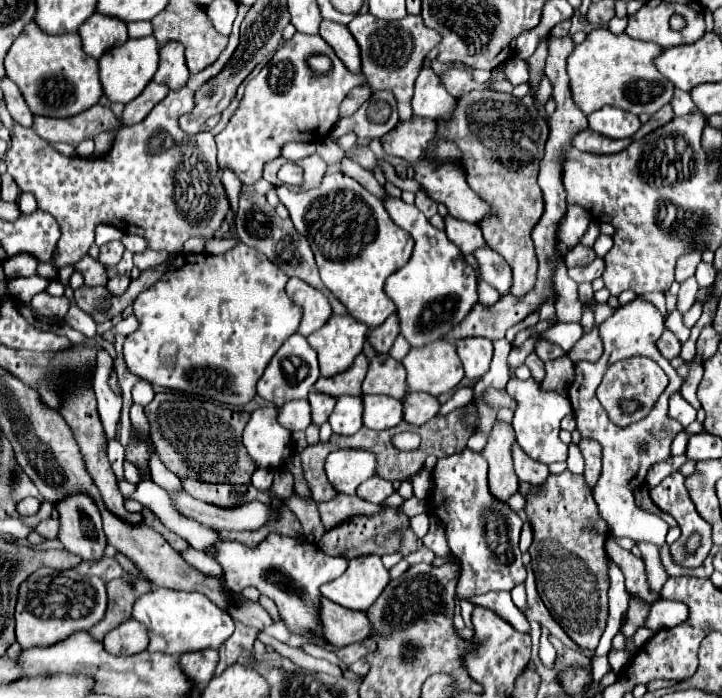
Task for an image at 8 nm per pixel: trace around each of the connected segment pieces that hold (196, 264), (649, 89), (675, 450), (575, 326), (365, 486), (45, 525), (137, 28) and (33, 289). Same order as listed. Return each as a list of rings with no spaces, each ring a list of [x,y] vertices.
[[[241,242],[219,256],[179,252],[163,278],[143,290],[133,302],[139,328],[129,334],[123,344],[127,368],[155,386],[201,394],[231,406],[251,402],[263,370],[281,344],[297,332],[301,322],[301,308],[285,294],[287,280],[289,276],[283,274],[283,270],[271,264],[261,252]]]
[[[607,28],[591,30],[585,38],[585,42],[577,44],[575,50],[567,58],[567,76],[569,76],[569,88],[571,98],[575,106],[589,116],[591,112],[603,108],[603,106],[617,106],[621,110],[629,110],[633,114],[655,114],[661,106],[665,106],[673,96],[673,86],[667,78],[663,78],[657,68],[653,66],[653,58],[659,56],[661,48],[653,42],[641,42],[629,38],[625,32],[615,36]]]
[[[683,430],[677,434],[671,445],[671,456],[678,456],[685,454],[689,434]]]
[[[569,322],[569,324],[555,324],[551,326],[547,332],[543,332],[543,336],[555,344],[559,344],[565,352],[569,352],[577,342],[579,338],[583,336],[583,326],[579,322]]]
[[[375,475],[358,486],[356,495],[367,502],[382,504],[394,492],[392,482]]]
[[[47,518],[47,520],[43,520],[43,522],[39,522],[35,526],[35,532],[41,534],[43,538],[55,538],[57,536],[57,528],[59,528],[59,522],[53,520],[53,518]]]
[[[129,22],[127,30],[129,30],[129,38],[143,38],[153,34],[151,22]]]
[[[35,274],[32,276],[7,278],[5,284],[7,284],[9,294],[11,294],[15,300],[19,300],[19,302],[23,302],[23,304],[29,304],[33,296],[46,290],[50,281],[50,278],[44,278]]]

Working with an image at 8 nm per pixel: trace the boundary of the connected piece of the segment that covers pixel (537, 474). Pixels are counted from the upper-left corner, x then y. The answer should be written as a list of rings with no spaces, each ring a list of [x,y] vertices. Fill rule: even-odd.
[[[517,442],[513,444],[511,452],[513,452],[513,462],[515,462],[515,472],[517,472],[521,482],[543,484],[547,480],[549,468],[539,464],[539,462],[533,462],[533,458],[527,458],[527,454],[523,454],[523,450]]]

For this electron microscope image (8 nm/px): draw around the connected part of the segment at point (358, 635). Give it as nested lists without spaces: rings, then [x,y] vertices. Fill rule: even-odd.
[[[321,598],[319,620],[323,638],[335,646],[349,646],[353,642],[361,642],[371,632],[365,612],[347,610],[327,598]]]

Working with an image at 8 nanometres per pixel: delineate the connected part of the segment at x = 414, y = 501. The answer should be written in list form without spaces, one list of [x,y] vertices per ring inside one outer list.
[[[409,498],[409,500],[405,500],[401,506],[401,512],[403,514],[407,514],[409,518],[411,516],[417,516],[417,514],[423,514],[423,512],[427,512],[427,506],[425,506],[425,502],[423,500],[419,500],[419,498]]]

